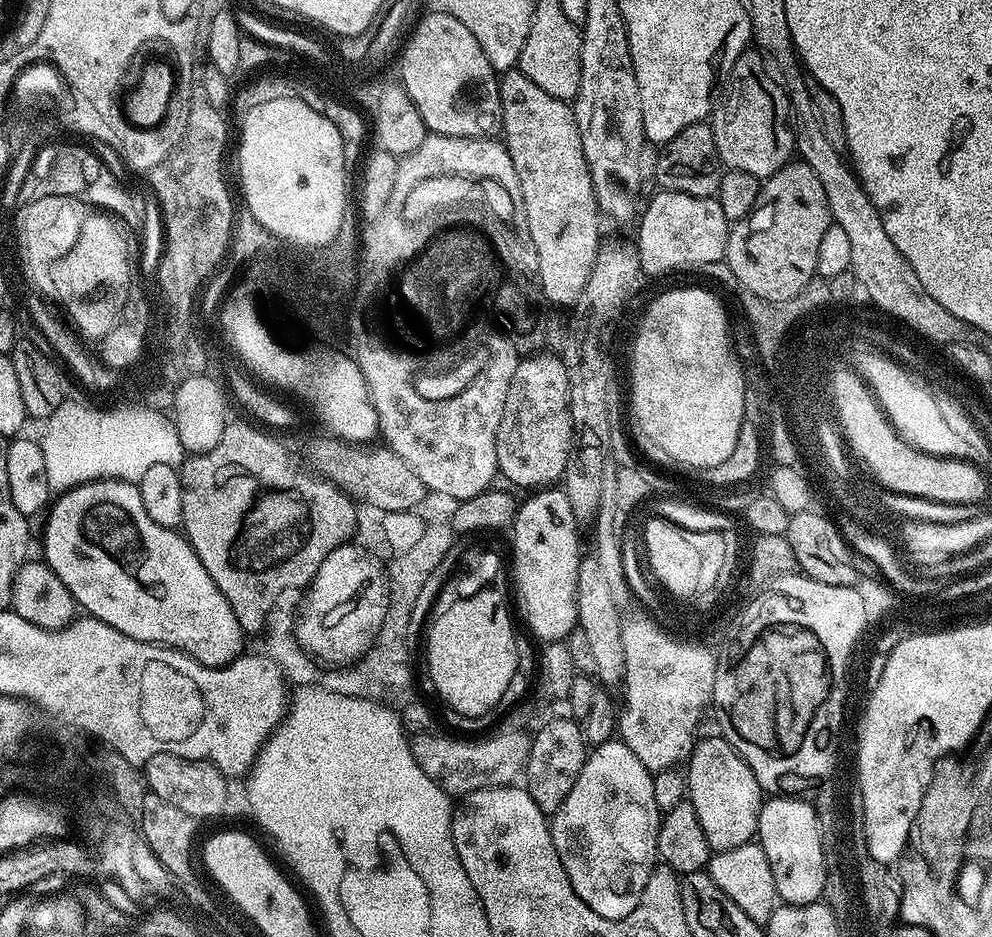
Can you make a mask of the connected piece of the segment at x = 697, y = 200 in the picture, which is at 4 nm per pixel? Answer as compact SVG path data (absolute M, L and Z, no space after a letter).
M663 190L655 194L657 196L645 206L640 216L640 229L634 237L640 271L645 277L664 276L679 268L700 270L708 263L724 260L730 222L726 214L722 214L722 206L716 199Z

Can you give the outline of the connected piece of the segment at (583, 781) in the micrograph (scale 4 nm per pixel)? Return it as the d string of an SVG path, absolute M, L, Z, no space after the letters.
M613 738L585 755L574 790L566 794L560 809L551 813L554 850L566 866L570 886L602 918L621 920L629 916L658 863L662 811L655 802L653 777L630 746Z

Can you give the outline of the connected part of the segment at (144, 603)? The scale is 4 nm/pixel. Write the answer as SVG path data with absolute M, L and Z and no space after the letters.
M92 480L89 484L61 491L57 496L60 497L57 500L55 497L46 512L48 521L44 524L42 556L87 615L144 644L176 648L208 668L224 668L245 651L246 633L241 630L238 618L234 618L230 602L226 602L222 590L218 590L214 578L210 578L187 539L175 528L158 526L158 522L146 514L135 483Z

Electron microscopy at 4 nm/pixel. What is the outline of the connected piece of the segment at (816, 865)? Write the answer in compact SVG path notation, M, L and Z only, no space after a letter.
M776 796L761 803L758 843L766 854L766 862L770 862L776 895L783 903L814 904L816 892L820 892L822 882L821 843L817 840L819 831L815 807L807 799Z

